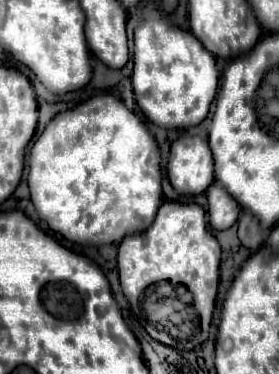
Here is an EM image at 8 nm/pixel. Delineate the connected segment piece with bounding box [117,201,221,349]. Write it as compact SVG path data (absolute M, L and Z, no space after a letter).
M165 201L159 207L153 225L147 231L125 237L118 244L117 269L121 289L132 307L132 312L136 314L141 311L141 293L149 285L159 281L171 281L189 287L189 291L195 297L195 307L201 319L201 333L191 339L196 341L194 349L197 349L209 336L215 297L219 289L219 257L221 247L217 239L207 231L203 207L199 207L197 203Z

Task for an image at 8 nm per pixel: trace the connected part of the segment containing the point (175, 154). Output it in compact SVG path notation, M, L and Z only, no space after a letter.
M179 137L171 145L167 175L179 195L201 195L213 183L213 157L205 139Z

